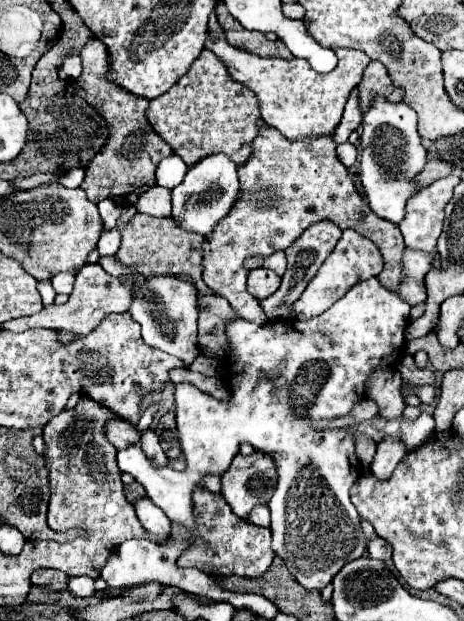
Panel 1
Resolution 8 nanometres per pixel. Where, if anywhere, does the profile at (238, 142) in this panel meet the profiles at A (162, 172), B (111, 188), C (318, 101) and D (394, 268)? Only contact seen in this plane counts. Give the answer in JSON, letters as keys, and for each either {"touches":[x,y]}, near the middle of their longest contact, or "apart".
{"A":{"touches":[181,159]},"B":{"touches":[155,131]},"C":{"touches":[235,80]},"D":{"touches":[251,143]}}

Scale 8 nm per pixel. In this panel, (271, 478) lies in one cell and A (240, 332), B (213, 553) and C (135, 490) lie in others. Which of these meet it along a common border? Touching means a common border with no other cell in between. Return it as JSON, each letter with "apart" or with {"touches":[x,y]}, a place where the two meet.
{"A":{"touches":[276,470]},"B":{"touches":[231,509]},"C":"apart"}

